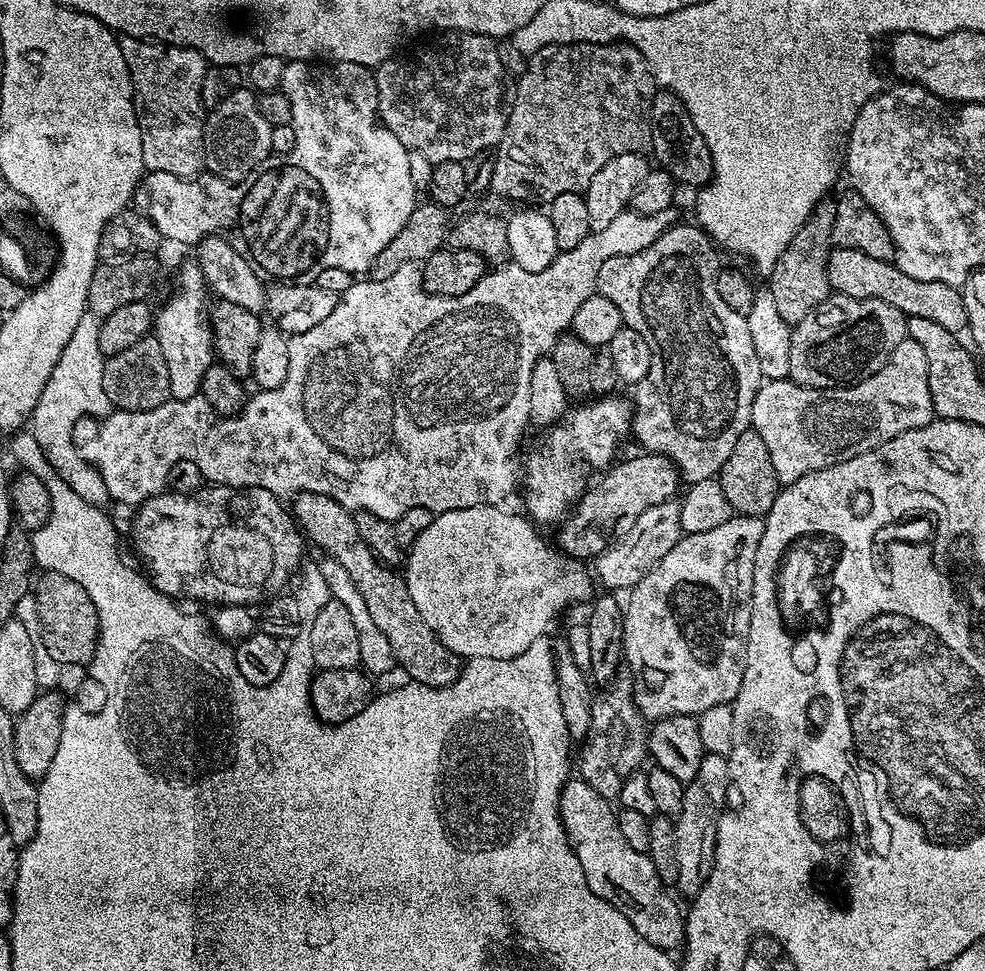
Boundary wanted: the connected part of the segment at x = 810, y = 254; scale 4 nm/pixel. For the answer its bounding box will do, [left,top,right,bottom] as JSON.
[767,198,836,326]

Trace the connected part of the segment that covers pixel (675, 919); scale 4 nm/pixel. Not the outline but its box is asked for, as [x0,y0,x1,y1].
[560,778,685,950]

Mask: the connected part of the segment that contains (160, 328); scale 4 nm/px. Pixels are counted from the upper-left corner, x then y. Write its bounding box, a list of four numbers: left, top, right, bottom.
[154,262,214,400]

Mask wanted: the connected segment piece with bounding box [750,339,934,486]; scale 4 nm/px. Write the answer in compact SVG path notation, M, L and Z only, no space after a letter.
M907 339L898 342L894 354L890 354L890 358L886 358L882 370L878 370L873 376L867 376L865 380L857 380L851 386L807 388L806 386L798 386L793 380L789 379L769 380L761 383L758 394L754 398L750 428L751 431L757 432L760 435L762 442L766 442L766 450L770 450L770 462L774 465L774 474L778 478L780 485L783 486L785 484L798 484L801 478L808 472L826 470L826 466L834 466L838 462L846 462L846 458L854 458L858 454L866 454L866 450L874 450L878 446L882 446L882 442L890 442L890 438L898 438L898 434L902 434L906 430L918 430L918 426L926 426L933 423L933 420L934 413L932 411L932 403L930 402L930 374L926 366L926 354L923 353L922 346L918 346L918 342Z

